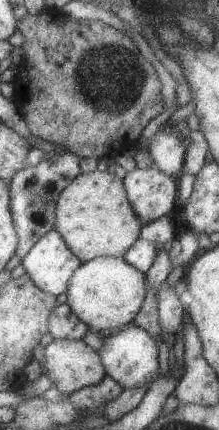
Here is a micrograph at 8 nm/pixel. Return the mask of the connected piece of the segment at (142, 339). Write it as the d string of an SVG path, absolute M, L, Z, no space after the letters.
M134 324L116 336L110 335L98 352L107 374L119 382L124 389L145 388L160 375L156 340L149 332Z

